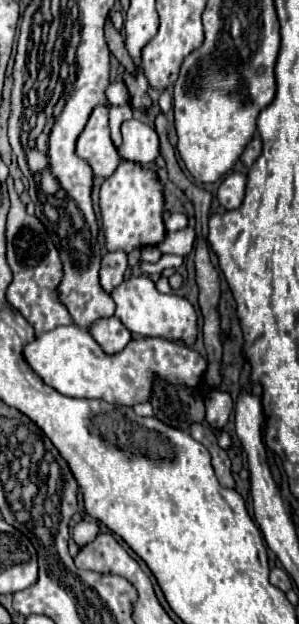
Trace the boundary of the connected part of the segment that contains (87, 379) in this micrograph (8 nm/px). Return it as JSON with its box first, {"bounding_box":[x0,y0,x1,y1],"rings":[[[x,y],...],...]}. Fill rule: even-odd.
{"bounding_box":[25,324,207,406],"rings":[[[75,324],[39,334],[25,346],[25,360],[41,376],[41,380],[57,392],[71,398],[101,398],[115,406],[149,402],[155,380],[163,380],[173,386],[185,384],[191,390],[199,390],[207,368],[205,358],[195,350],[161,338],[131,340],[121,352],[109,356],[87,330]]]}

